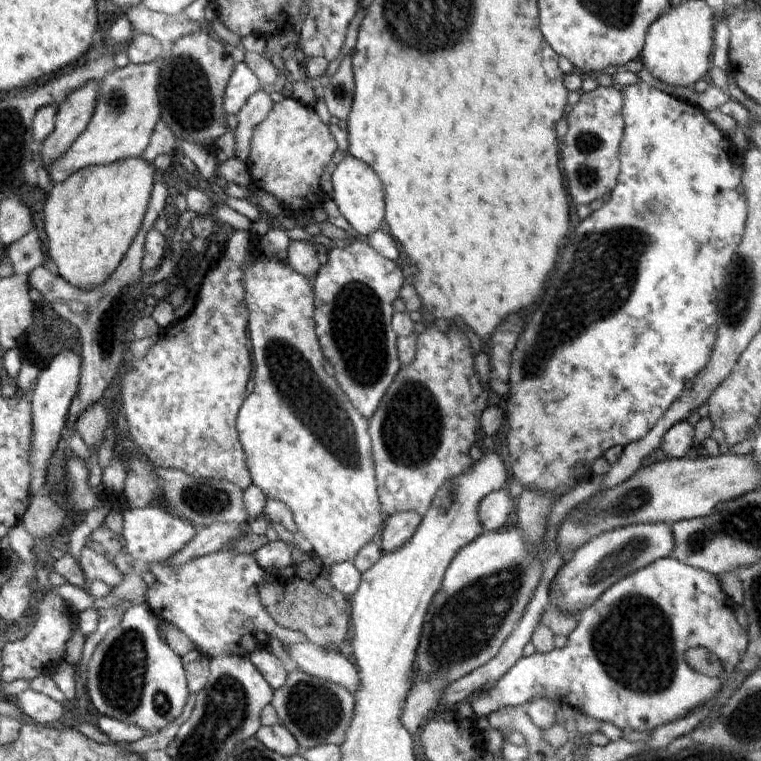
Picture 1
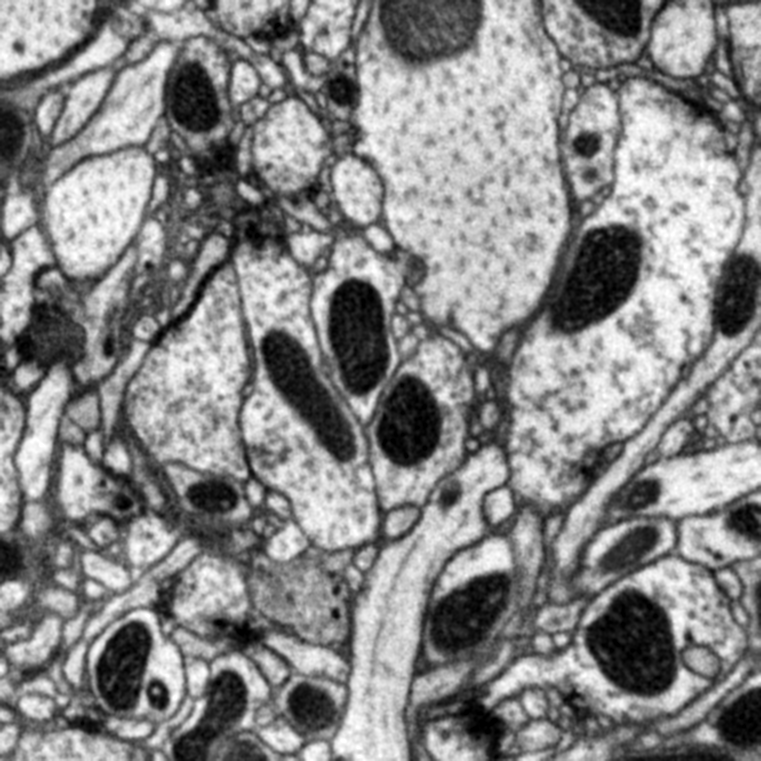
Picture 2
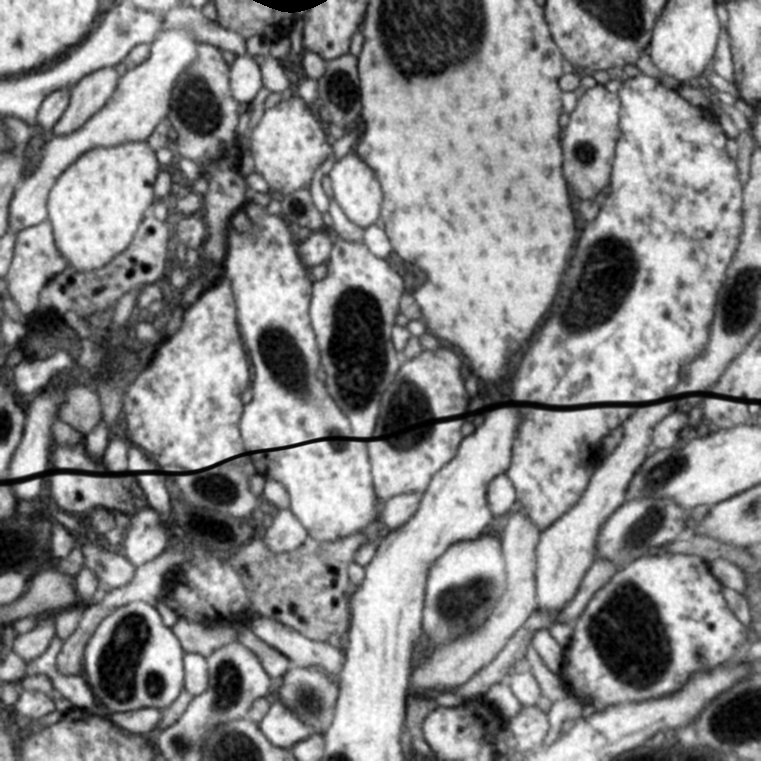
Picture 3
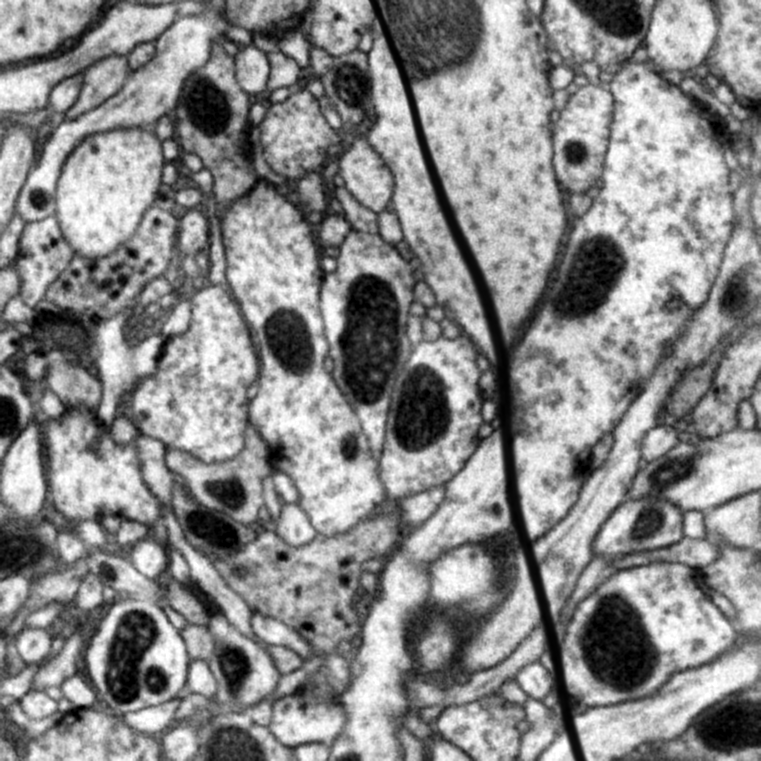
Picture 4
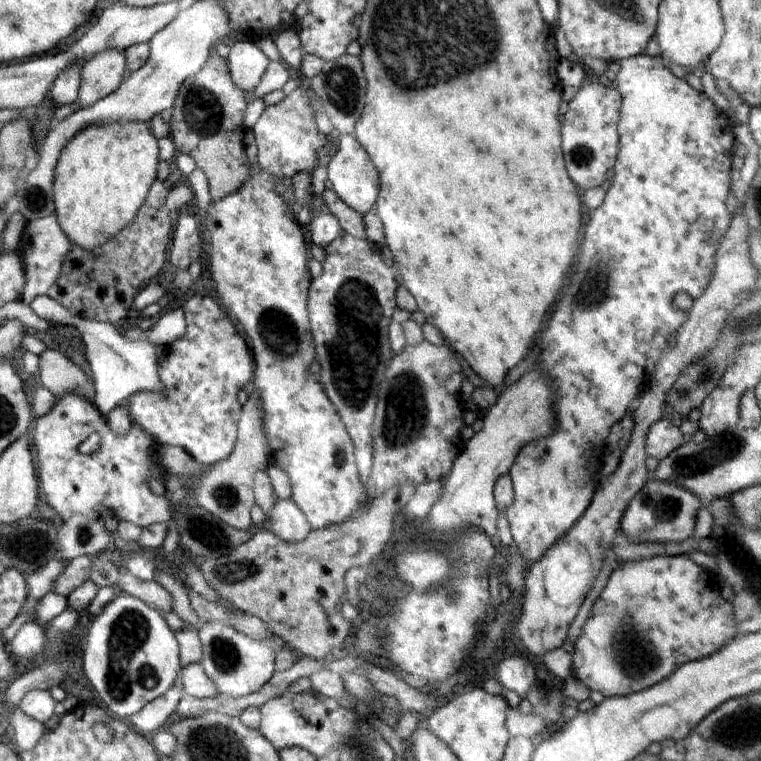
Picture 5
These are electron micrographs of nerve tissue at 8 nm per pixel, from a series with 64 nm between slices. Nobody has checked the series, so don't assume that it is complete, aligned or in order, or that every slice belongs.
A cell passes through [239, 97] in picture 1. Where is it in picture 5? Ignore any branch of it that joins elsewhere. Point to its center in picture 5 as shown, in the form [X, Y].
[247, 64]

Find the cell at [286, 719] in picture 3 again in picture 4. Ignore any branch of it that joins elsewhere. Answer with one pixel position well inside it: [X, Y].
[298, 721]

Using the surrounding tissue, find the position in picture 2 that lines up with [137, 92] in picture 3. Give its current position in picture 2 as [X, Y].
[137, 90]

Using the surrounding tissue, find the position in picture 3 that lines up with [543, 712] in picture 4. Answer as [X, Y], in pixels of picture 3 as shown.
[528, 712]

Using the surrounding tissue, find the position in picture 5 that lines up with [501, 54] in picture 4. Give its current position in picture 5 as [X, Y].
[510, 51]

